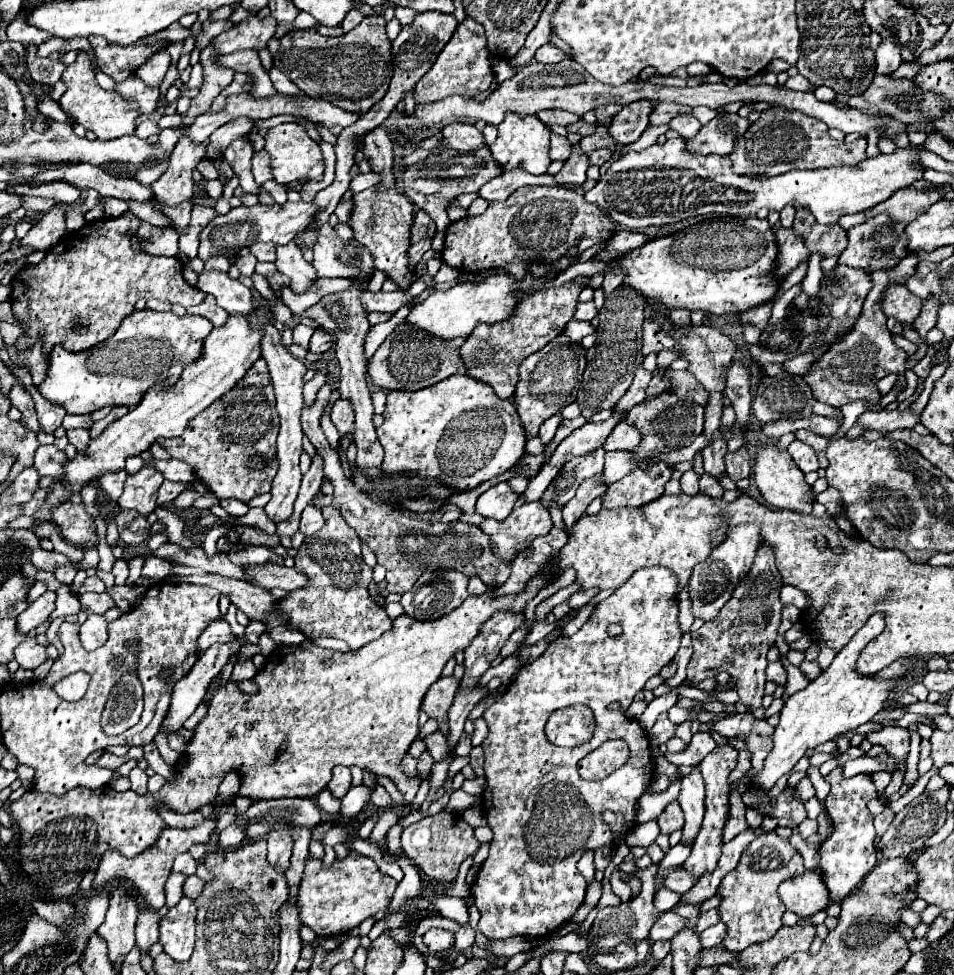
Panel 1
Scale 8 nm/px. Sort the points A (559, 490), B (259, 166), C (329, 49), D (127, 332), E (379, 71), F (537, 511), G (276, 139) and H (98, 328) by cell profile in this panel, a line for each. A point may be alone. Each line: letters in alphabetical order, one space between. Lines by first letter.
A
B
C E
D
F
G
H

